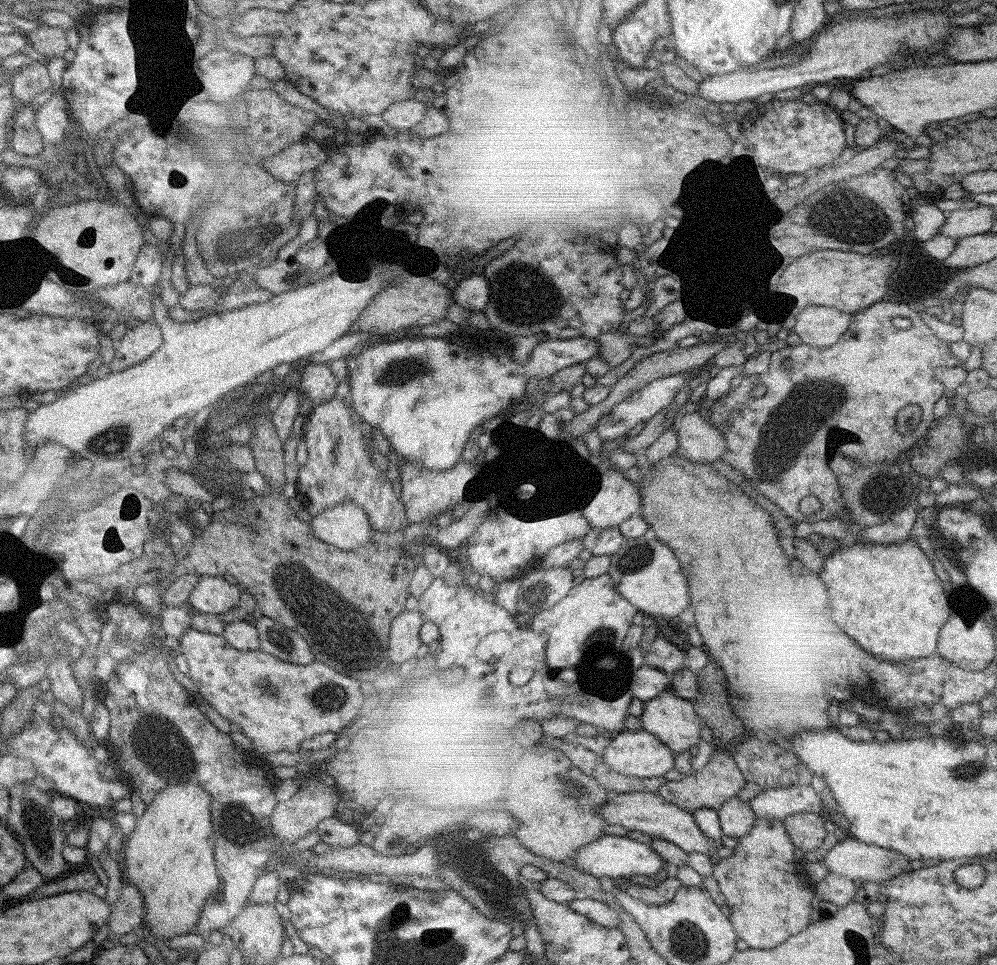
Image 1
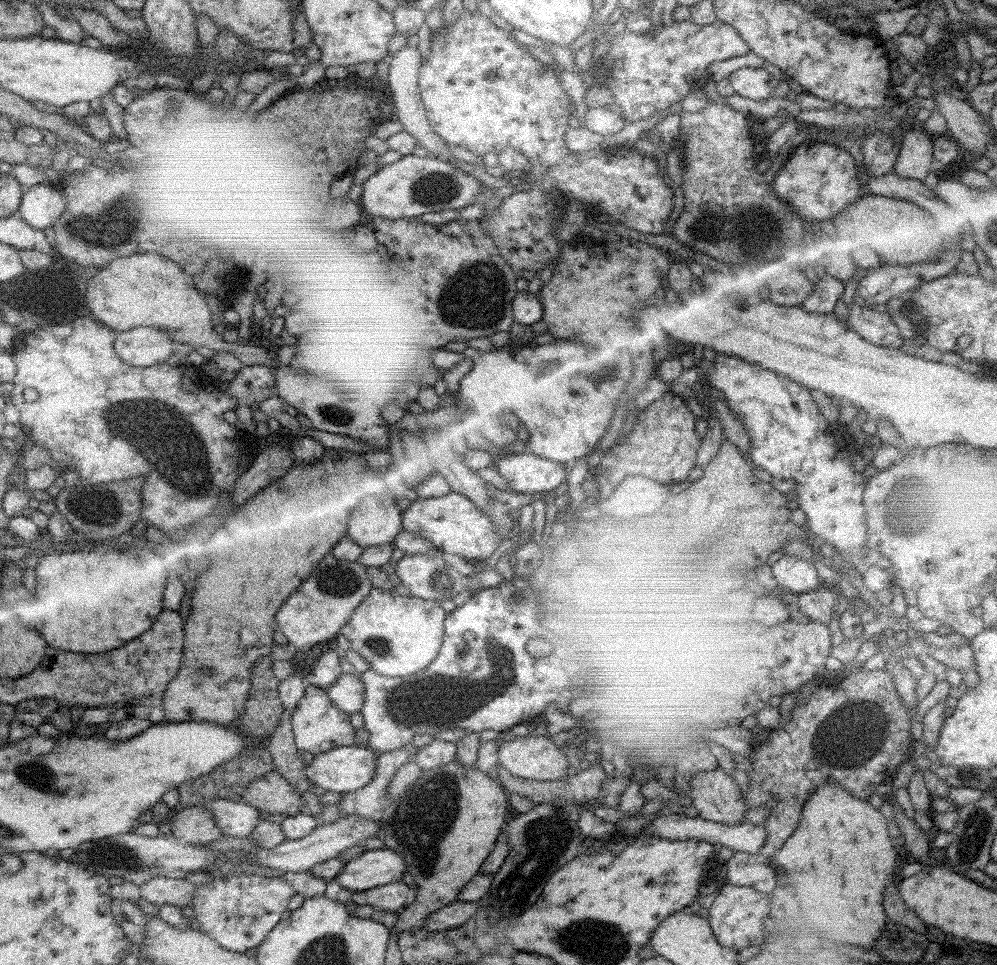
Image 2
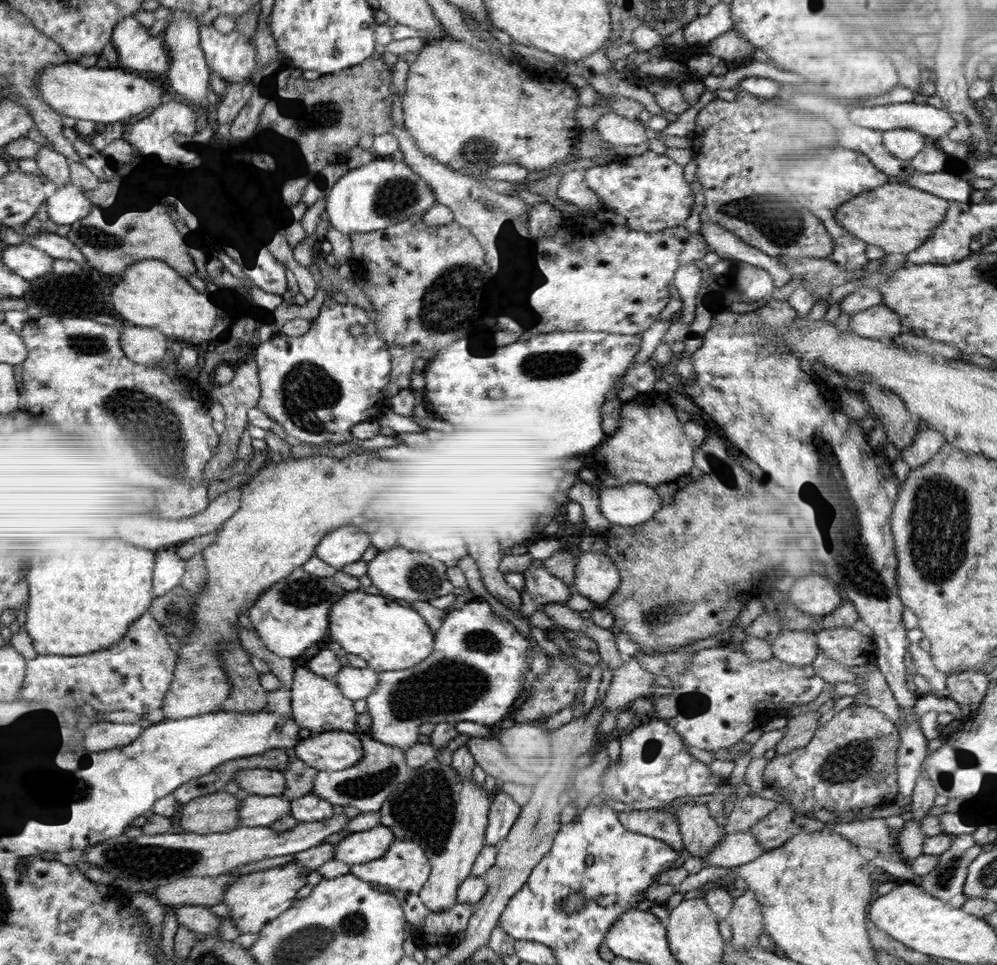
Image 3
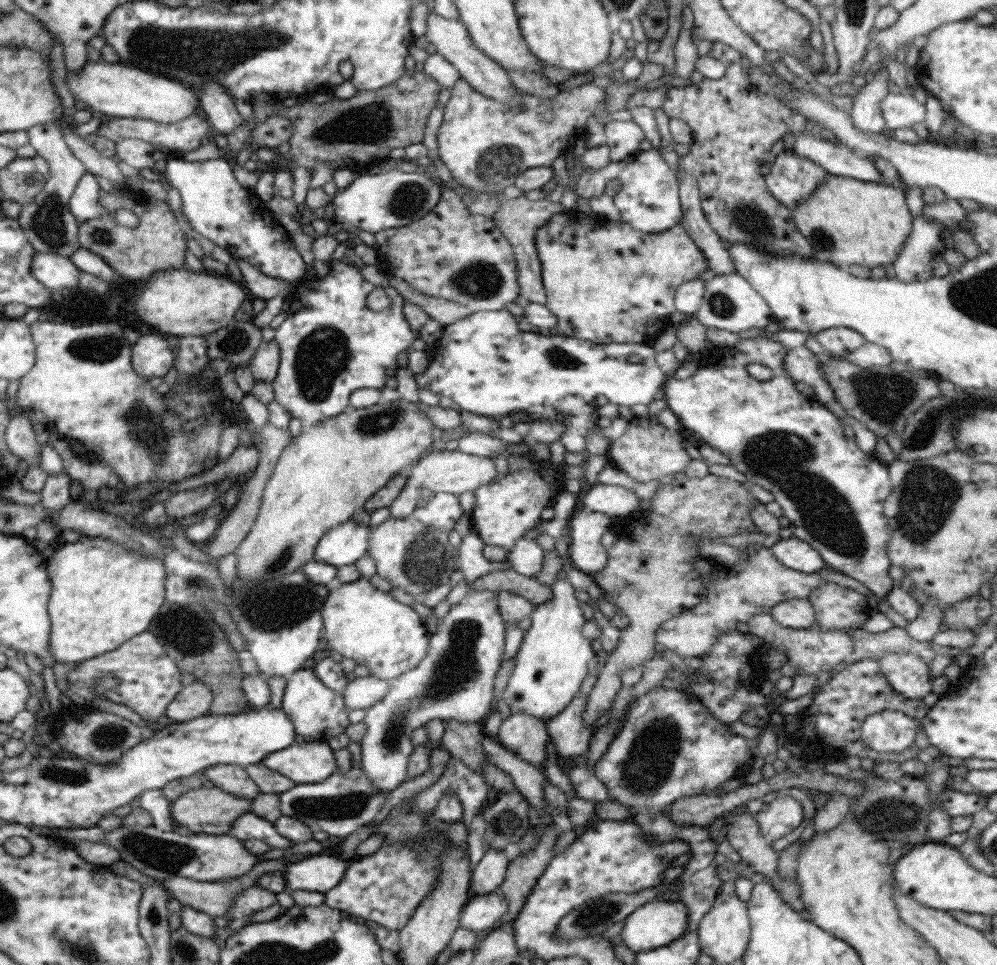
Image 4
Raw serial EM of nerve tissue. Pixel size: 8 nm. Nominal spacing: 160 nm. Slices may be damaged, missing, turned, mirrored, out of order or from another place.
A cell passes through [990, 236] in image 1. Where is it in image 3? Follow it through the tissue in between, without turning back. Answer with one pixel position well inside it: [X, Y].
[30, 263]

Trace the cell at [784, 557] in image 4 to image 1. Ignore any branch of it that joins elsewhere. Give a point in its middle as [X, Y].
[211, 596]

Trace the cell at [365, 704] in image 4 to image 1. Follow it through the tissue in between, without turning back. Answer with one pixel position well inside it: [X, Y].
[648, 682]

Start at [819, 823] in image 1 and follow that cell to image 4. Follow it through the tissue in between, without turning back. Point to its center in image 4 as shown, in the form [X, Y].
[209, 810]

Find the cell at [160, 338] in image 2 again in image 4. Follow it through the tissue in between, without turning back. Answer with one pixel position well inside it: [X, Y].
[151, 357]

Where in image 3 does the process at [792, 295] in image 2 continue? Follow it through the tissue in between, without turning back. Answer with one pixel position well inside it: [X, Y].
[721, 242]

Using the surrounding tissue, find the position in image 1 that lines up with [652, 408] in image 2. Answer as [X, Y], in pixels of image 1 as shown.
[341, 418]

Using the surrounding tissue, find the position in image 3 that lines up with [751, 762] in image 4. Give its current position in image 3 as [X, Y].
[728, 788]

